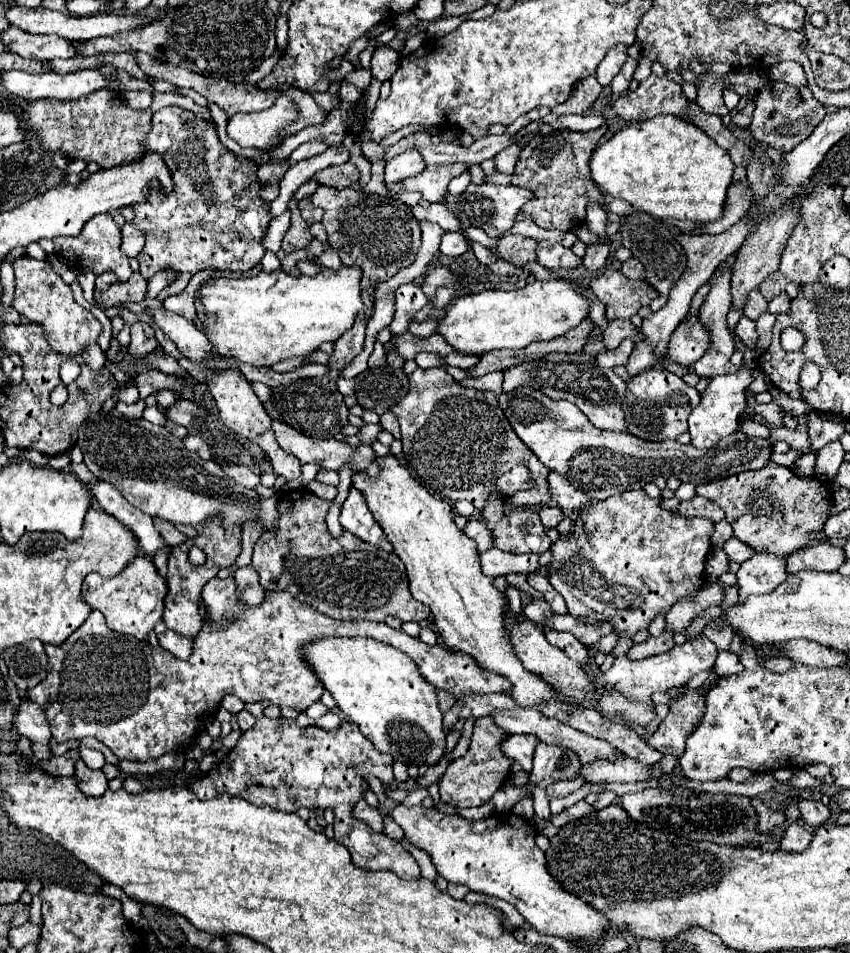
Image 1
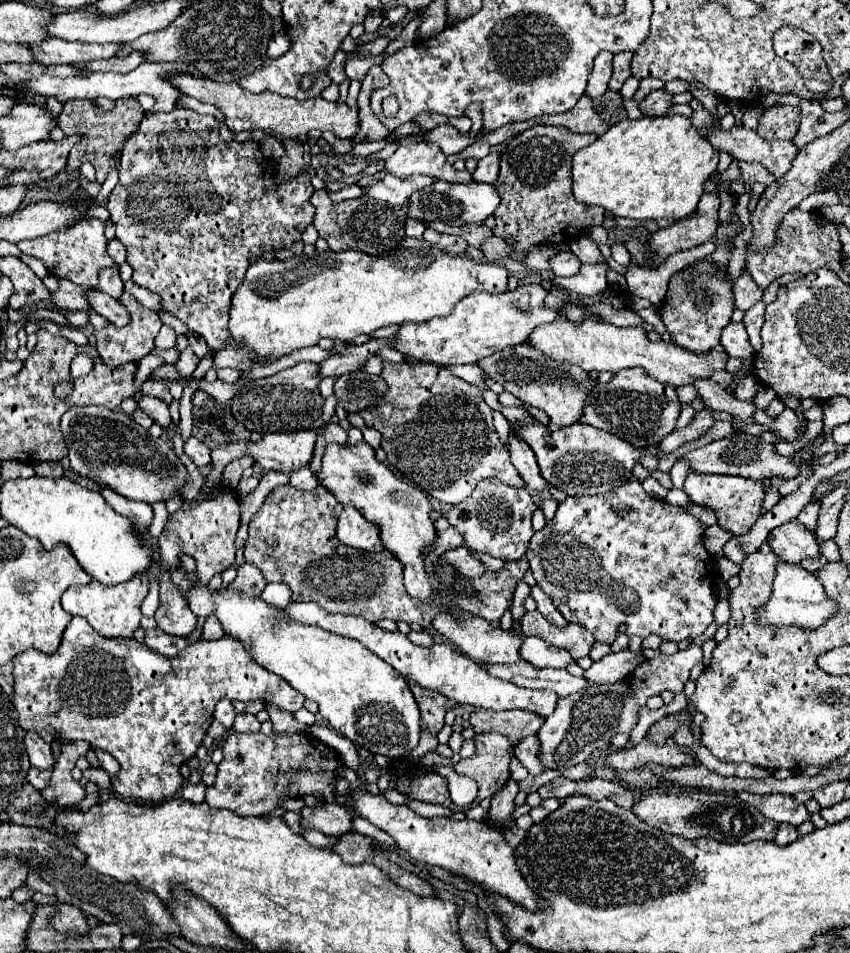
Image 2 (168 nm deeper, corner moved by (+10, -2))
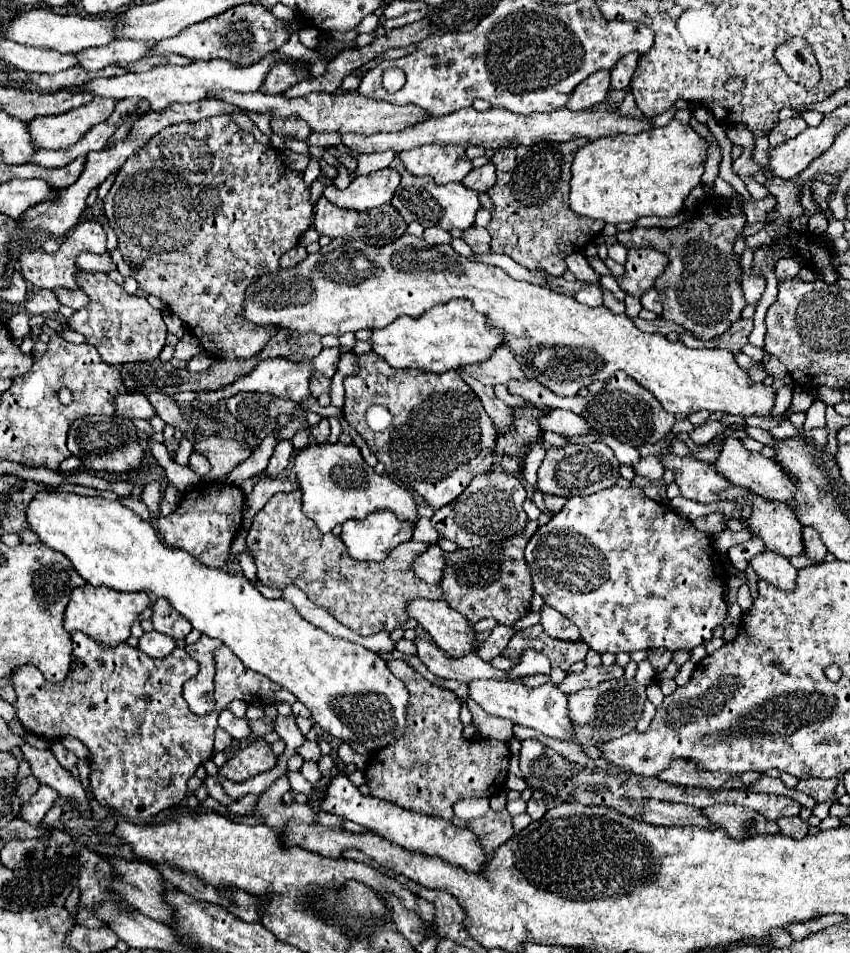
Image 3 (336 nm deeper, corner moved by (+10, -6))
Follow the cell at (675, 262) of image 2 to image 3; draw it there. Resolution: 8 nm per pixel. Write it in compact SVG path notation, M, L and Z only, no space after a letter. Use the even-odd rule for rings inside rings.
M650 288L648 292L642 294L642 306L650 312L654 312L656 316L660 316L662 312L662 300L660 300L660 294L656 294L654 288Z

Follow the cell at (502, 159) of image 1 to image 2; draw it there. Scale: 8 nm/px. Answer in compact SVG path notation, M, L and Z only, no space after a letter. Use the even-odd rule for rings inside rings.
M492 150L486 158L478 160L478 168L472 174L476 182L486 182L486 184L494 184L498 178L498 170L500 170L500 154L496 150Z

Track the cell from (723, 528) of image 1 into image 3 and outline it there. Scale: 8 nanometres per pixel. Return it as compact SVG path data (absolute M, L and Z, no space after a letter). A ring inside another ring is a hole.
M722 530L720 534L714 536L714 548L718 552L726 552L730 546L736 546L736 544L742 544L746 540L752 538L752 532L750 530L740 530L740 532L730 532L730 530Z

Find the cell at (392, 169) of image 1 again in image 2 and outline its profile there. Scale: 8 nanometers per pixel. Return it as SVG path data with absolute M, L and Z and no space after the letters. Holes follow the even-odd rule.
M402 144L386 160L386 172L398 178L412 174L426 174L446 182L472 182L470 172L456 172L452 164L446 162L446 154L436 144Z

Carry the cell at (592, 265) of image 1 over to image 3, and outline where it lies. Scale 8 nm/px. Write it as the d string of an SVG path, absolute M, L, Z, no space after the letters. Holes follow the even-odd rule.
M588 284L580 292L576 292L574 298L586 306L602 306L602 292L600 292L598 284Z

